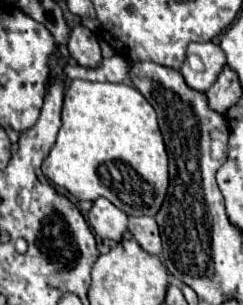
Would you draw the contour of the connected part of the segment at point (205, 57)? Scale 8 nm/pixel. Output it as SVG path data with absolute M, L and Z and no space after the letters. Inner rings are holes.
M192 42L180 68L186 84L198 92L206 92L226 66L224 50L216 42Z

